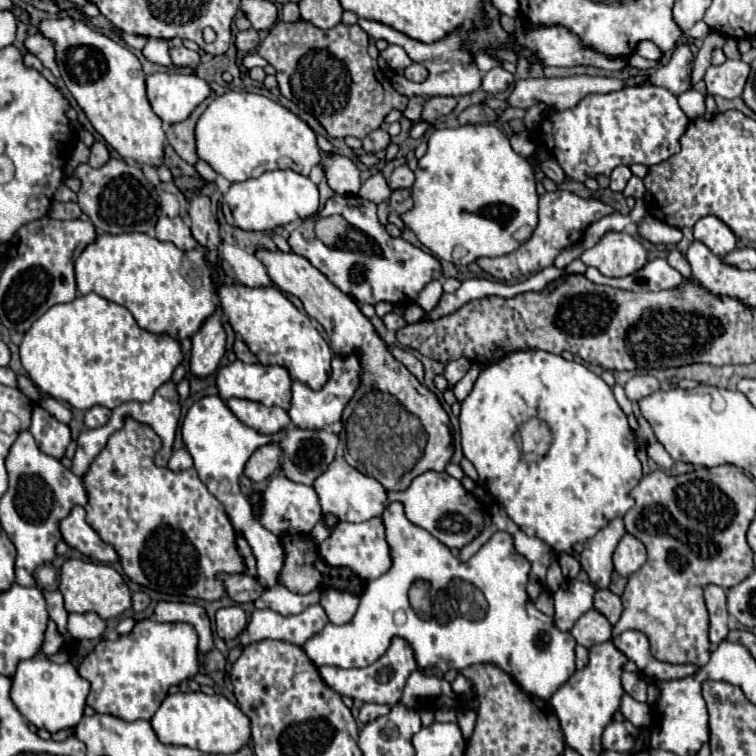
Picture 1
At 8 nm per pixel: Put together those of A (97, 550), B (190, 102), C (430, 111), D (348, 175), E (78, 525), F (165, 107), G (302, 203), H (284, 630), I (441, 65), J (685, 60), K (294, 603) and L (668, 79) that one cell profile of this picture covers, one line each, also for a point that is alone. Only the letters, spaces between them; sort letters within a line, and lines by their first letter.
A E
B F
C
D
G
H
I
J L
K

